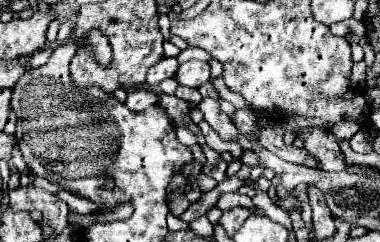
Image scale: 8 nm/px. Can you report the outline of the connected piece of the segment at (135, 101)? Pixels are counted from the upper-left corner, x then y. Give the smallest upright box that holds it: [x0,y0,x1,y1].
[125,88,157,112]

